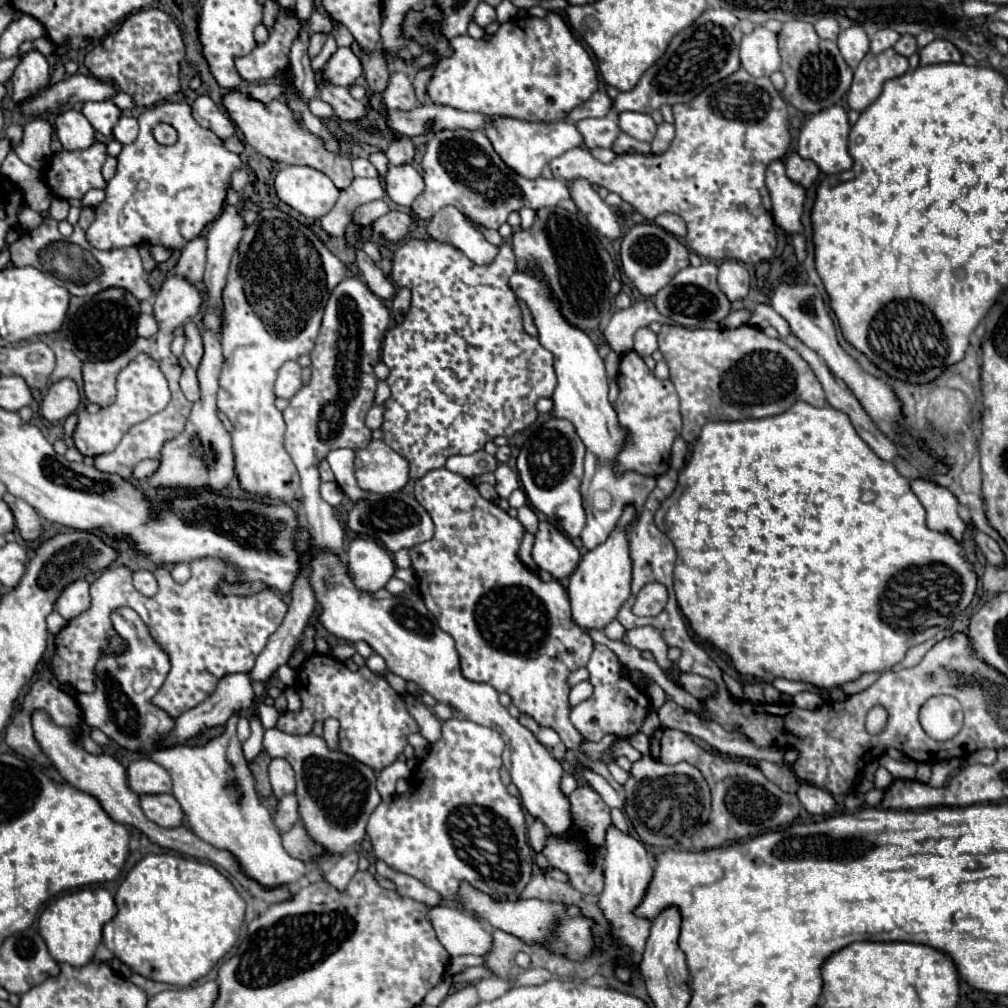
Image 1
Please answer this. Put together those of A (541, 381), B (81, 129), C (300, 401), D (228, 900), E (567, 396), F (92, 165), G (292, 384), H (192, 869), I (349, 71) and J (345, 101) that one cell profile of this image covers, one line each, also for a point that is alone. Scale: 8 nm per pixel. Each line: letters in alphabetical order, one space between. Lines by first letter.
A
B
C
D H
E
F
G
I
J

